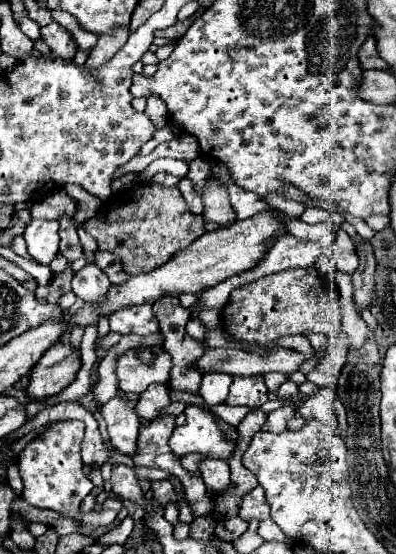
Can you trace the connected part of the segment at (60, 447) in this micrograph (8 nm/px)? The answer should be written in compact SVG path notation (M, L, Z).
M61 421L53 425L21 451L19 469L21 469L21 479L23 479L21 499L31 503L33 507L51 509L51 511L57 511L65 519L77 521L81 525L81 533L89 535L93 529L101 525L111 525L115 521L115 513L111 509L93 511L93 513L79 511L83 497L91 493L93 489L93 483L83 473L83 461L81 461L83 433L85 433L85 425L81 421Z

